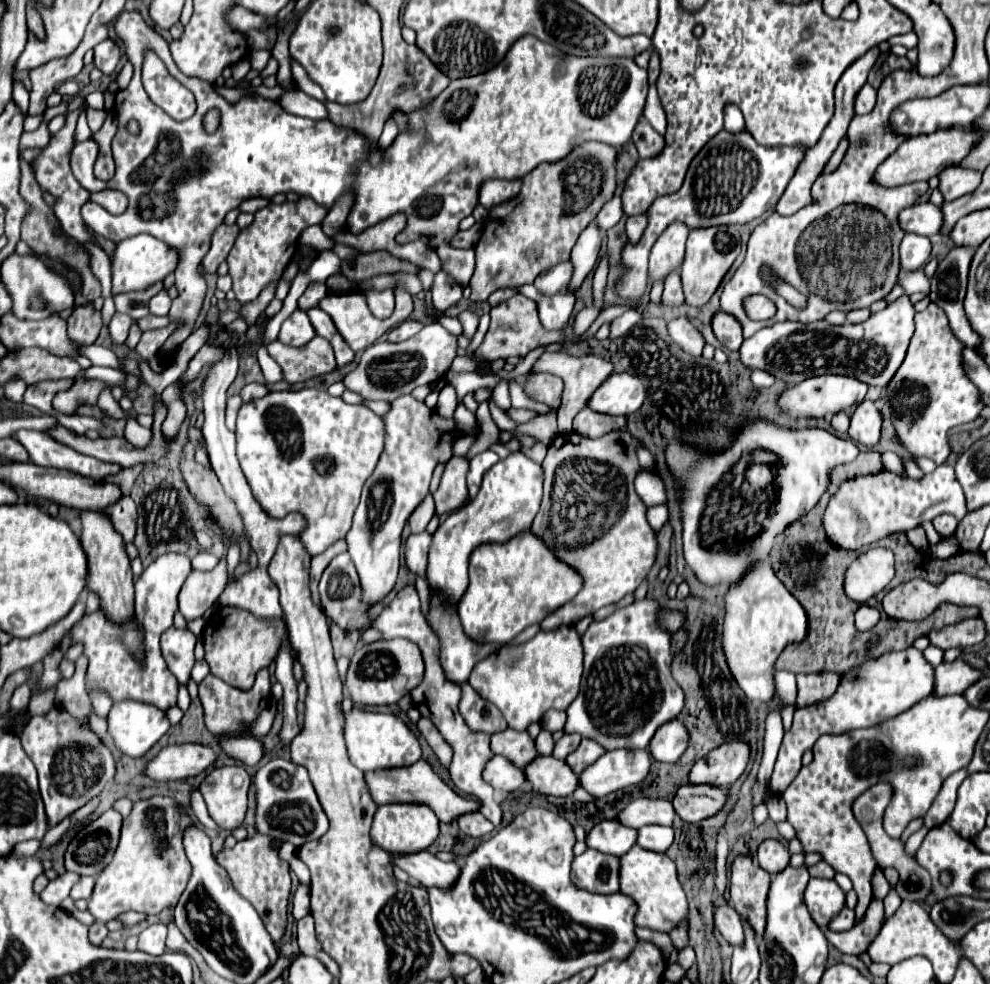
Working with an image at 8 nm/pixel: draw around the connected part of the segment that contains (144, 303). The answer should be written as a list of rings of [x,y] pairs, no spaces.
[[[155,284],[147,290],[141,290],[141,292],[131,292],[129,296],[115,296],[115,306],[119,312],[131,316],[133,320],[139,320],[139,318],[145,318],[149,316],[149,294],[157,294],[159,290],[163,288],[163,284]]]

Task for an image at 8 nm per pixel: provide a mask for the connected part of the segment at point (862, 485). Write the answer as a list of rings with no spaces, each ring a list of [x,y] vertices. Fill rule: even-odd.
[[[937,466],[921,480],[913,480],[909,476],[903,478],[885,468],[877,474],[865,474],[843,482],[829,500],[823,526],[827,540],[833,546],[859,550],[889,534],[905,534],[939,514],[953,514],[955,518],[963,518],[967,514],[965,496],[961,484],[955,478],[953,466]]]

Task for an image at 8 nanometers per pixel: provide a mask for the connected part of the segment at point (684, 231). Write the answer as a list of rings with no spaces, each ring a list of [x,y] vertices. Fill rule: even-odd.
[[[673,222],[657,238],[649,258],[649,276],[653,278],[653,282],[665,278],[669,272],[681,266],[687,236],[689,236],[689,226],[685,222]]]

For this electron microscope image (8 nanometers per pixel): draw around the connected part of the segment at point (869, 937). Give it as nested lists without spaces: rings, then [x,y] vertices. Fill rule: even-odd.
[[[882,900],[871,901],[863,920],[853,926],[851,930],[831,932],[825,930],[827,940],[841,952],[851,956],[861,956],[871,946],[871,942],[878,936],[884,920],[884,905]]]

